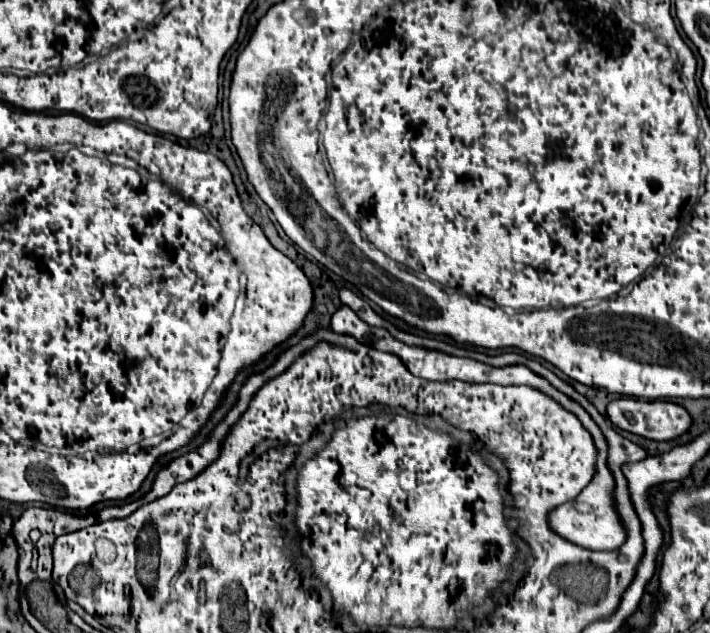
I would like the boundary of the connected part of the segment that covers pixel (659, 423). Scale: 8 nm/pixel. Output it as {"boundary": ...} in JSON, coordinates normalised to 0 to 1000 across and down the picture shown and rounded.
{"boundary":[[[865,632],[862,638],[856,638],[856,660],[862,670],[868,670],[870,676],[915,692],[915,695],[949,695],[958,692],[963,682],[969,682],[969,676],[975,673],[975,657],[969,657],[969,651],[963,651],[963,641],[938,635],[938,632]]]}

